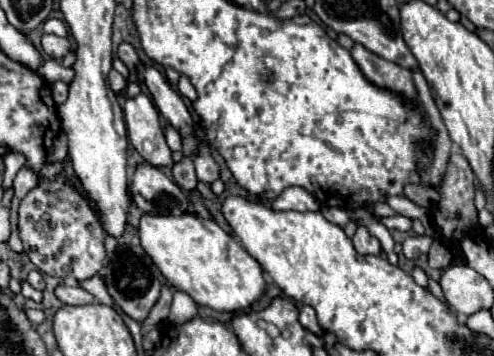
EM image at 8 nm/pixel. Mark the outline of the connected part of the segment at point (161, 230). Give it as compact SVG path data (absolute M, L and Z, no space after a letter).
M143 214L139 222L141 248L151 256L167 284L189 294L197 304L217 312L241 312L257 302L265 292L263 268L247 254L237 236L227 234L211 220L195 214L151 216Z

